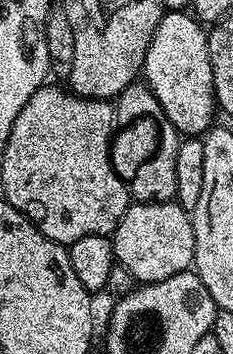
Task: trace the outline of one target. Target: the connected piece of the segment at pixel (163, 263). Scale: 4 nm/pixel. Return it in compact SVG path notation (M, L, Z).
M147 201L130 204L111 234L116 264L131 271L134 282L150 285L171 275L186 272L195 255L195 231L192 216L172 201Z

